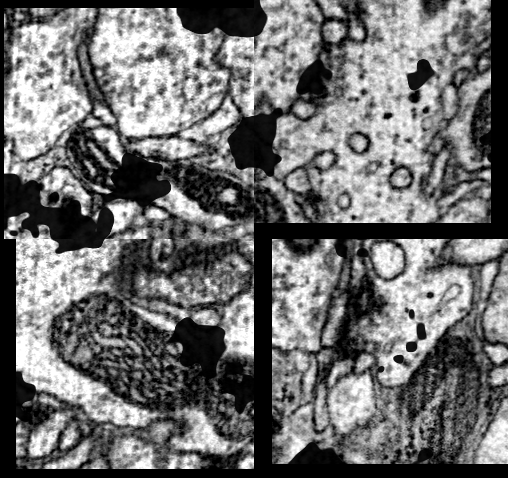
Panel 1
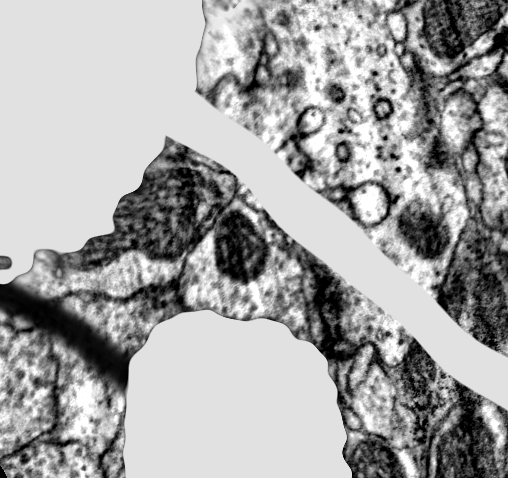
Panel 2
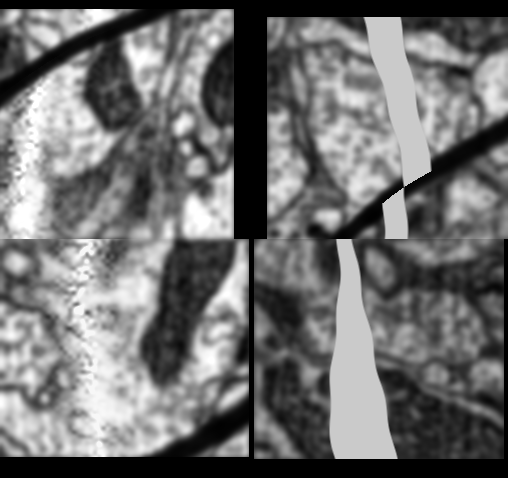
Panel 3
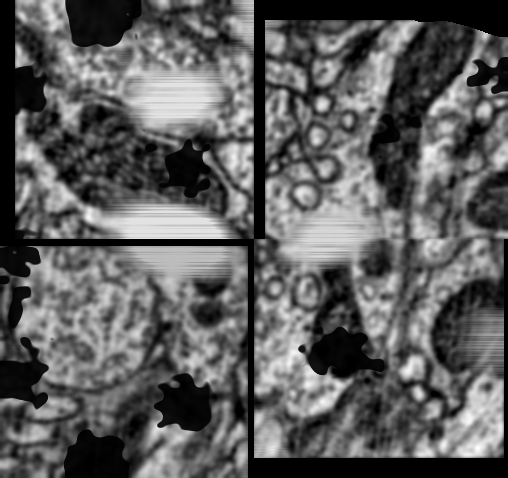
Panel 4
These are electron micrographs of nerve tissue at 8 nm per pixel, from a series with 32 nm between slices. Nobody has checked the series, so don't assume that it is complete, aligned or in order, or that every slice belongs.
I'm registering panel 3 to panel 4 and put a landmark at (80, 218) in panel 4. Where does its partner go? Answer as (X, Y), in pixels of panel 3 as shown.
(343, 46)

